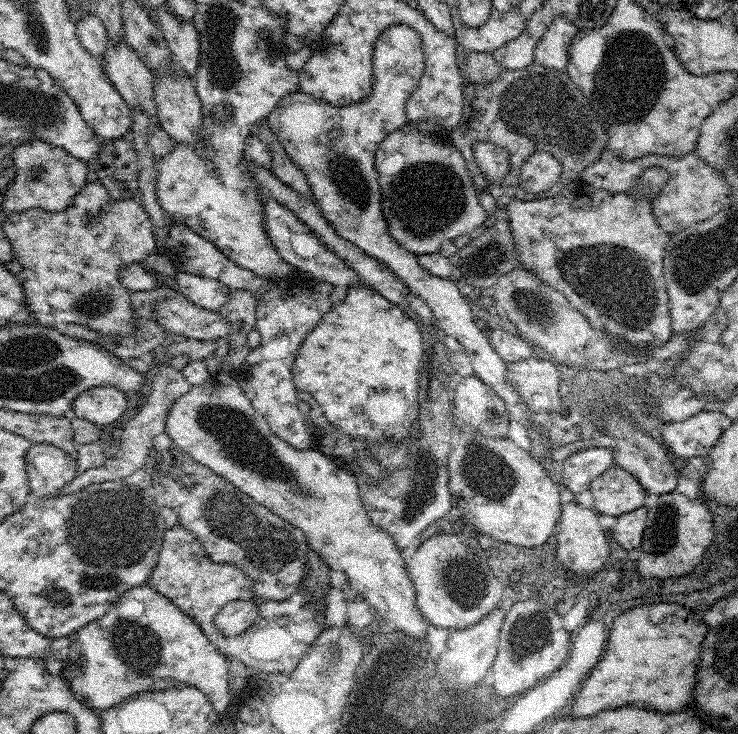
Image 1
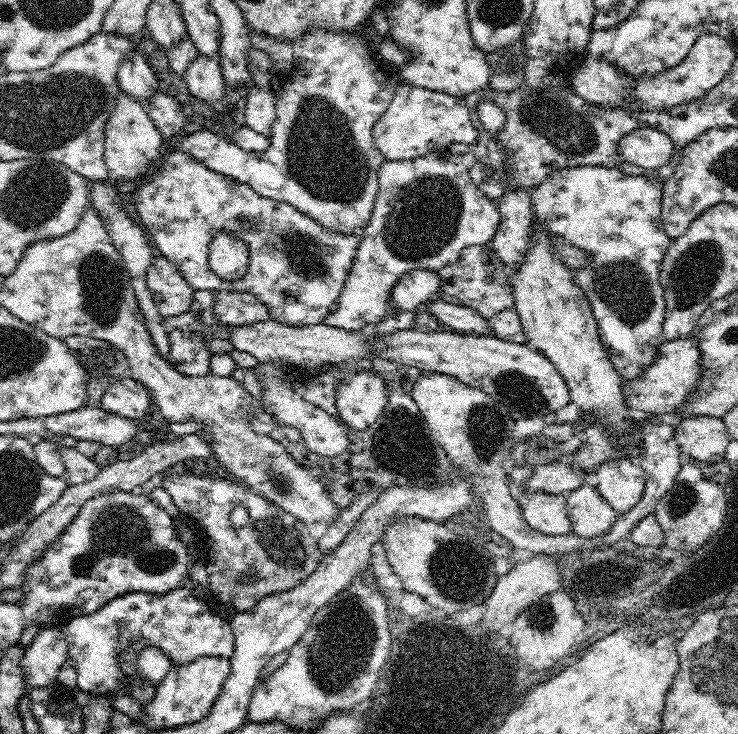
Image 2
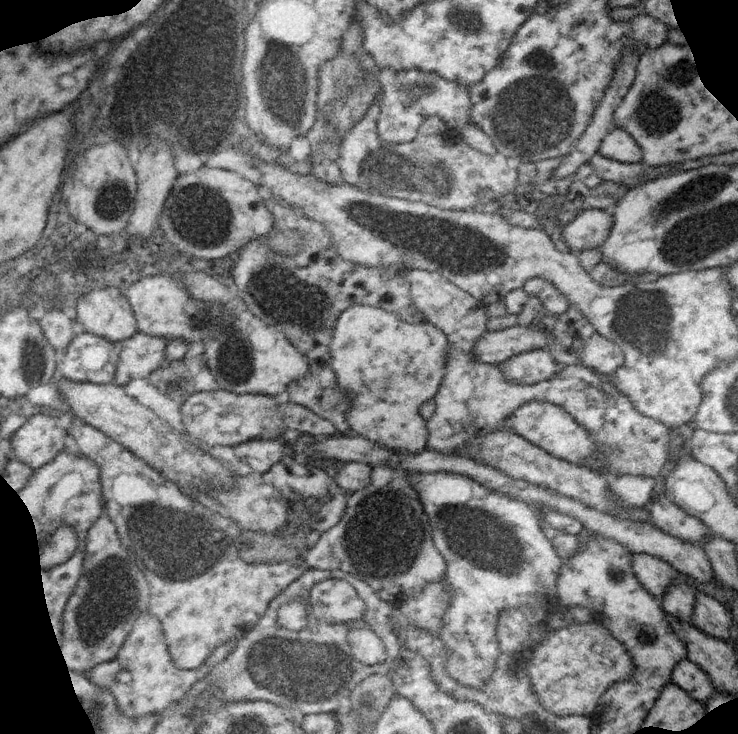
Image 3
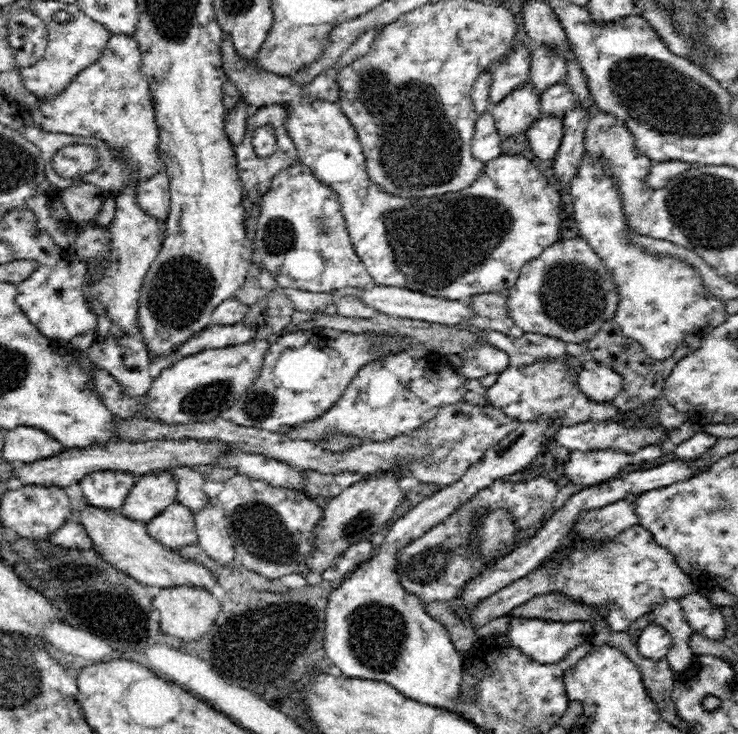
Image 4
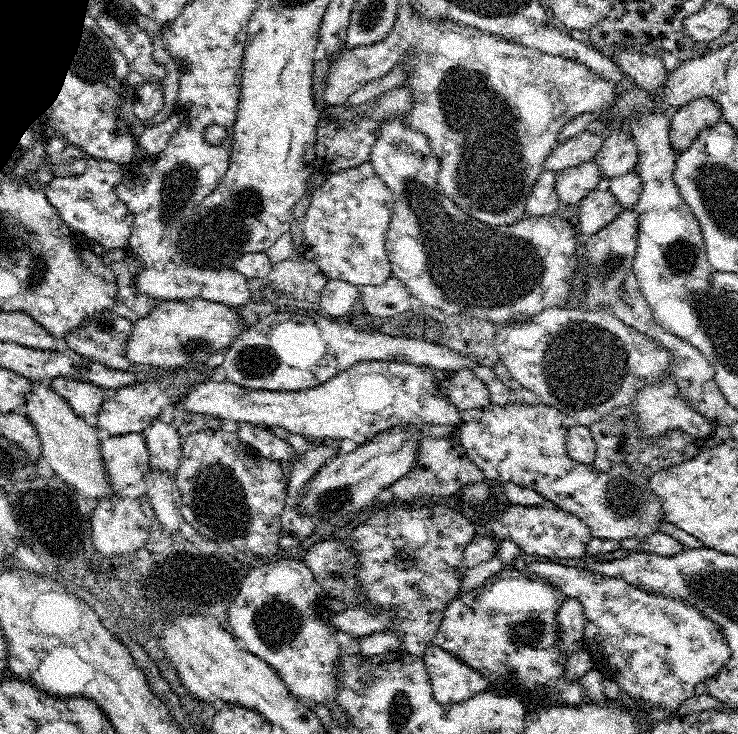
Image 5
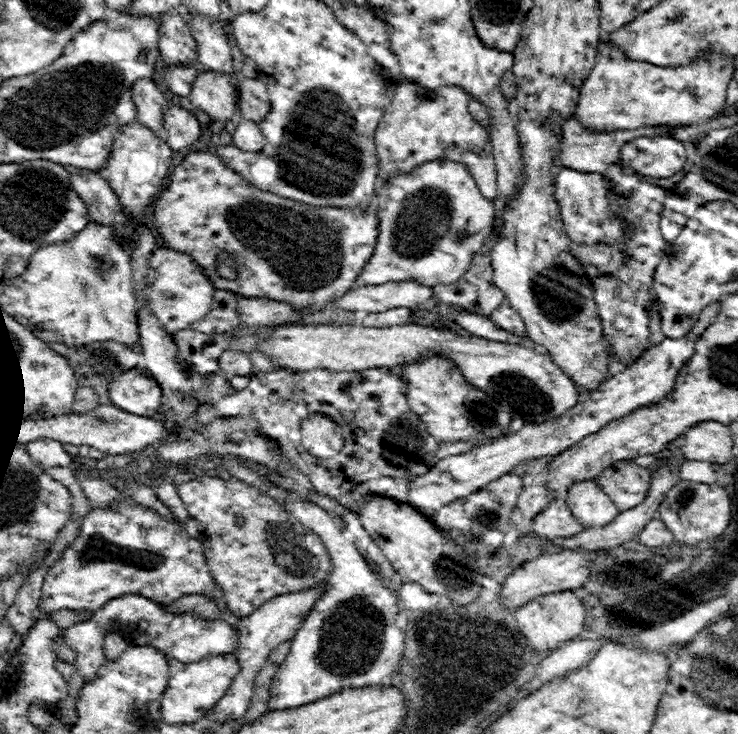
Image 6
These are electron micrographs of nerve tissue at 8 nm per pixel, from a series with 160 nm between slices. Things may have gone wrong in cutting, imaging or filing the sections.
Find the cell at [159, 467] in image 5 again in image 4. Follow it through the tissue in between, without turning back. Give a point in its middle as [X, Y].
[189, 481]

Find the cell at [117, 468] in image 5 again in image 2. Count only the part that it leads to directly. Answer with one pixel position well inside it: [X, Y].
[545, 512]

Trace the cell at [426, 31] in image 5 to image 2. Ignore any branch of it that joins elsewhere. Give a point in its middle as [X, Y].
[330, 89]

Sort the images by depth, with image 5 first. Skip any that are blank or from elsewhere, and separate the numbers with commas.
5, 4, 6, 2, 3, 1

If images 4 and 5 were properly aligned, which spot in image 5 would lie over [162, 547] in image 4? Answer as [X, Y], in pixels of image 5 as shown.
[115, 470]

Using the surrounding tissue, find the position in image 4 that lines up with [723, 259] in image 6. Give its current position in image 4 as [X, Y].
[14, 259]

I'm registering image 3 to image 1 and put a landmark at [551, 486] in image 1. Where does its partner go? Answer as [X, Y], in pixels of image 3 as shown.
[154, 333]

